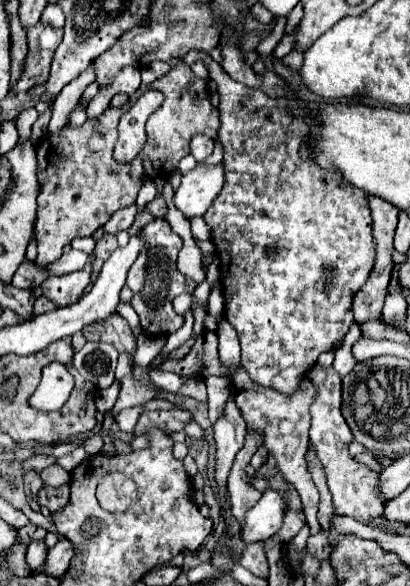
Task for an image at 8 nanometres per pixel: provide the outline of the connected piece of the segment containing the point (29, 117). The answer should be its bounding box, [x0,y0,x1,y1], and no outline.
[16,107,39,142]

